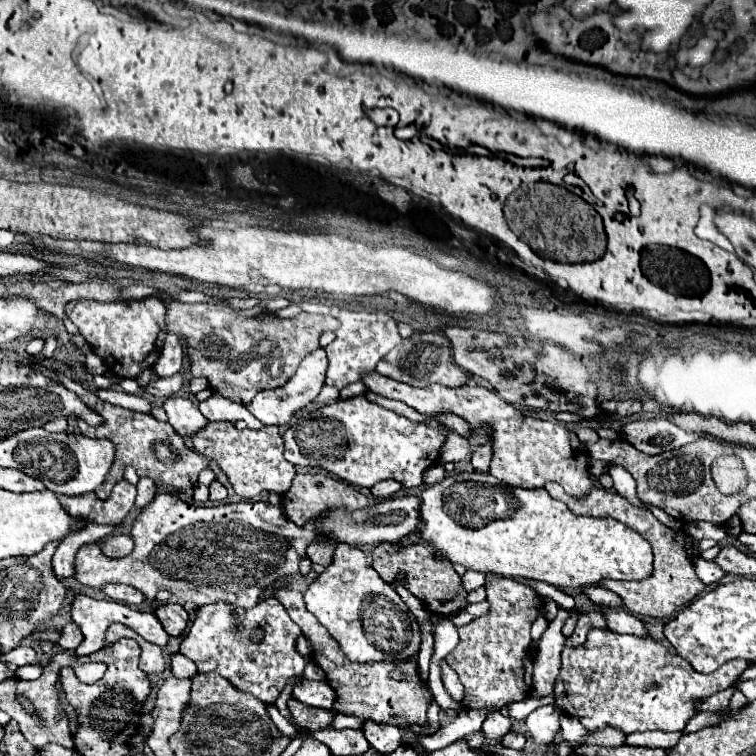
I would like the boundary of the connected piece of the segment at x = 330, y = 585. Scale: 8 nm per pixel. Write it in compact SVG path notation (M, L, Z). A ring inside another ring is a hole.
M336 544L332 564L310 584L304 602L352 662L404 662L420 652L422 632L418 620L396 590L370 566L366 554L352 544Z

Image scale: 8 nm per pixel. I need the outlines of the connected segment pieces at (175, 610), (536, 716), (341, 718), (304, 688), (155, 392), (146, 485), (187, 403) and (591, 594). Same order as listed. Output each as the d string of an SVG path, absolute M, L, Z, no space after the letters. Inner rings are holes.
M164 604L164 606L158 606L154 610L156 618L162 622L164 630L170 634L170 636L178 636L184 628L186 628L186 622L188 622L188 612L180 606L180 604Z
M554 704L540 706L528 714L526 726L530 728L530 746L540 752L554 742L560 730L560 710Z
M336 714L334 718L334 728L354 728L354 730L364 730L364 718L356 718L356 716L344 716L344 714Z
M302 678L294 686L294 698L308 704L308 706L332 710L334 690L330 688L328 682L310 682L310 680Z
M180 373L174 374L172 378L157 377L147 385L146 392L156 398L164 398L178 392L182 388L182 380L184 378L180 376Z
M140 478L140 482L138 482L138 496L136 496L134 508L142 510L144 506L148 506L148 502L152 502L152 496L154 496L152 480L150 478Z
M170 396L164 400L164 410L168 414L170 426L184 438L194 436L198 430L202 430L208 420L202 416L198 406L194 406L192 400L182 396Z
M600 586L586 588L586 596L592 602L596 602L596 606L602 606L602 608L620 608L622 606L622 600L620 600L618 594L614 594L612 590L600 588Z

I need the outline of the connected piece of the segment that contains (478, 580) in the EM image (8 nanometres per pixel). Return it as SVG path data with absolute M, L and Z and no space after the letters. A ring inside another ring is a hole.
M466 570L466 574L462 576L462 586L466 592L472 592L480 586L484 586L484 574L478 574L478 572L472 572L472 570Z

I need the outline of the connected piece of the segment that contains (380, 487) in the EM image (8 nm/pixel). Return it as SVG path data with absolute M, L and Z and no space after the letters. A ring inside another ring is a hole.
M386 480L386 482L376 484L370 492L372 492L372 496L374 496L374 498L388 498L388 496L392 496L392 494L394 494L394 490L392 490L392 488L398 488L398 482L390 482L390 480Z

